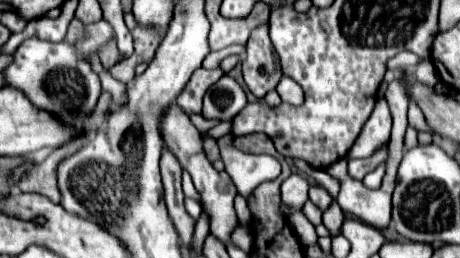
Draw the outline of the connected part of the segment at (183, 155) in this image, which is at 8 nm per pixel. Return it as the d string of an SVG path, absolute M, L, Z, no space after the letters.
M170 104L168 110L164 110L162 122L160 122L160 132L162 132L164 146L172 148L172 154L178 158L180 166L192 176L192 182L202 196L202 206L210 216L210 234L228 242L232 230L238 224L238 218L234 212L234 196L236 196L234 182L230 180L230 176L226 172L214 170L214 166L210 164L210 160L206 158L204 148L202 148L202 134L196 130L196 126L190 122L188 114L178 104Z

